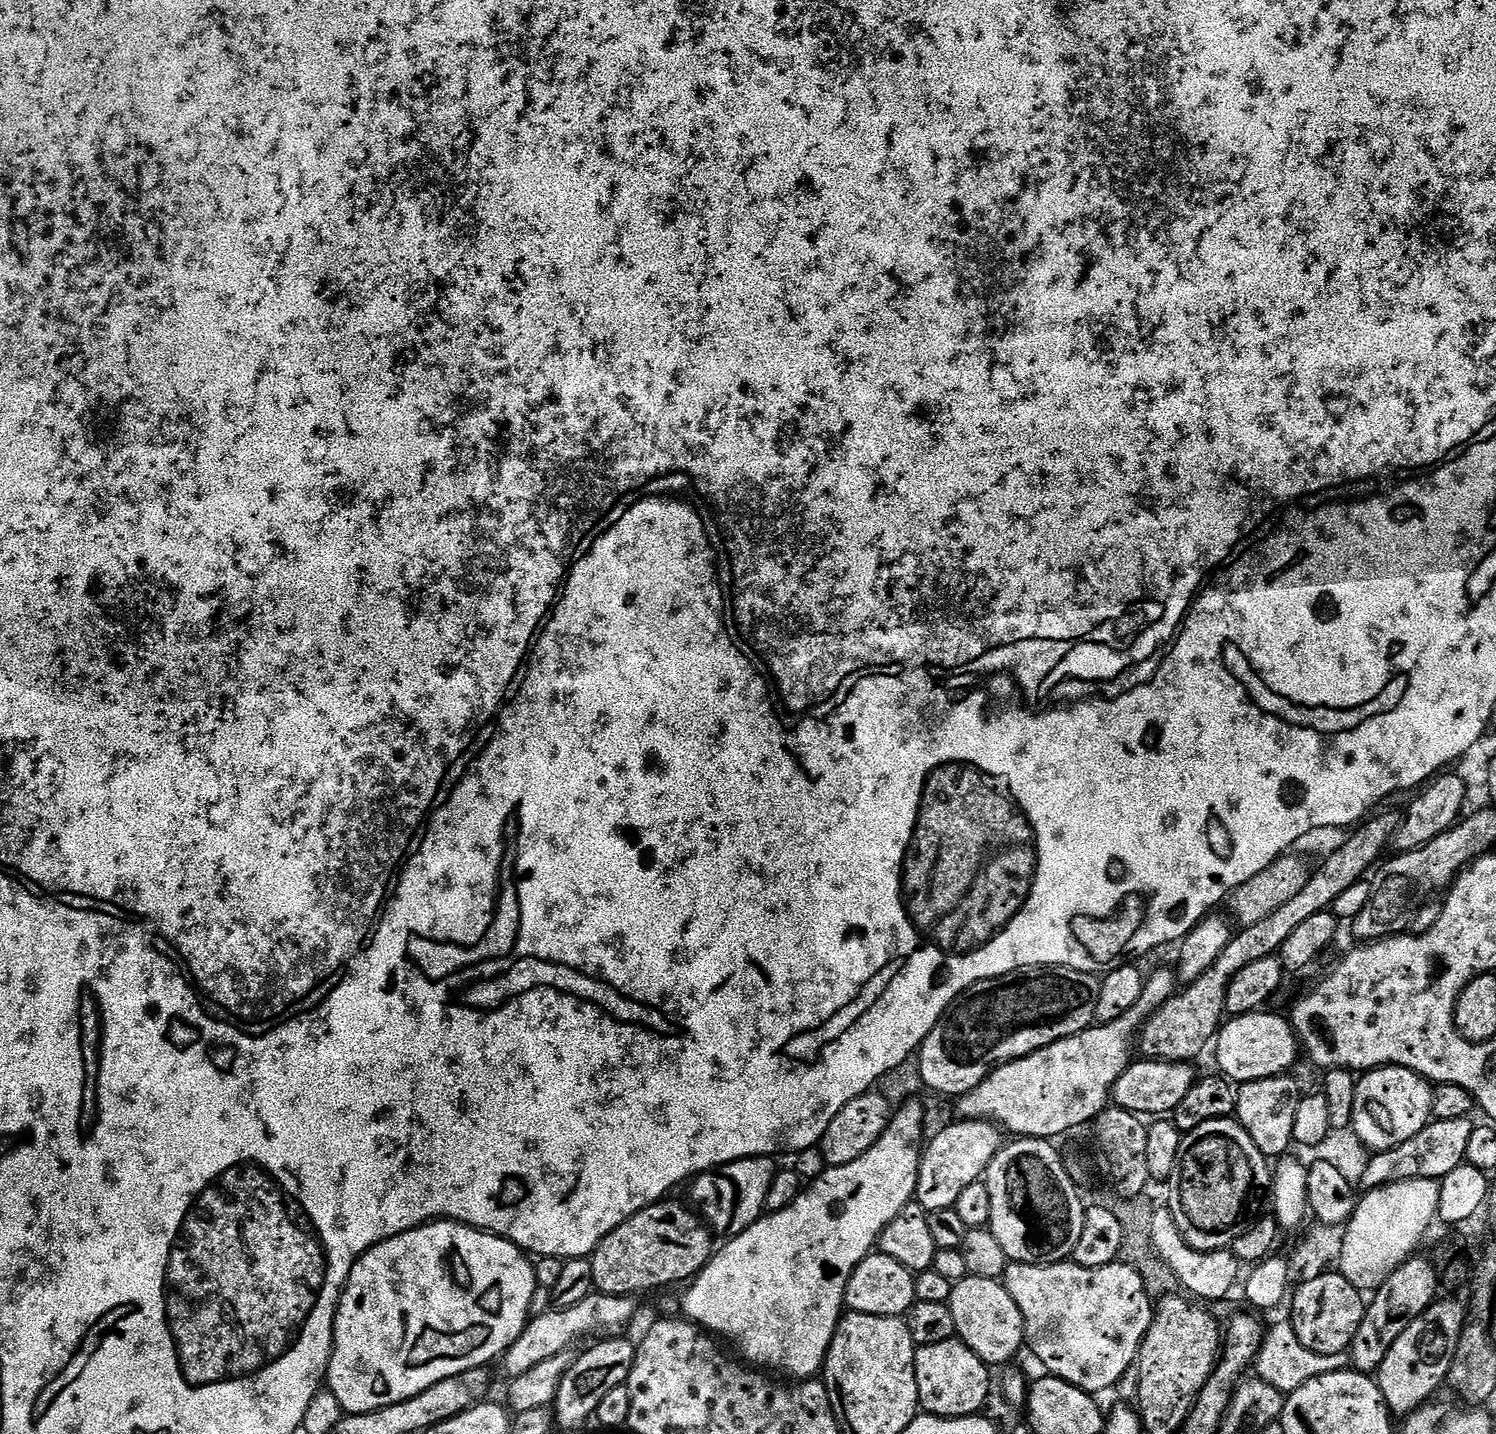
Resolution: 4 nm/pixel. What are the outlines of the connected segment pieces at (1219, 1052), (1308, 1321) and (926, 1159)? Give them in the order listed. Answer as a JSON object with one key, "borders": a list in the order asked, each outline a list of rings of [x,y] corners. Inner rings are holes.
{"borders":[[[[1261,1010],[1251,1012],[1245,1016],[1231,1017],[1214,1037],[1216,1064],[1220,1067],[1217,1068],[1219,1075],[1223,1076],[1225,1080],[1231,1082],[1233,1085],[1239,1086],[1241,1084],[1249,1084],[1250,1082],[1258,1082],[1262,1078],[1283,1076],[1293,1071],[1291,1068],[1296,1064],[1296,1052],[1298,1056],[1296,1032],[1285,1017],[1283,1020],[1282,1017],[1275,1016],[1274,1013],[1268,1011]]],[[[1331,1270],[1322,1273],[1318,1278],[1304,1281],[1293,1291],[1292,1314],[1290,1321],[1297,1332],[1298,1341],[1315,1354],[1332,1355],[1348,1352],[1352,1346],[1354,1334],[1358,1334],[1358,1326],[1362,1326],[1365,1297],[1339,1271]]],[[[960,1118],[955,1122],[957,1124],[946,1125],[932,1141],[927,1141],[920,1158],[920,1173],[914,1200],[928,1213],[943,1208],[955,1208],[958,1194],[962,1194],[966,1186],[970,1186],[987,1173],[990,1162],[1002,1147],[1001,1129],[992,1121]]]]}

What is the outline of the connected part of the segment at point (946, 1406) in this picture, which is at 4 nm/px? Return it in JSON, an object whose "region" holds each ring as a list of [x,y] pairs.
{"region":[[[953,1338],[946,1342],[937,1342],[934,1346],[919,1346],[916,1350],[916,1357],[914,1358],[914,1374],[918,1382],[918,1398],[920,1399],[921,1409],[930,1416],[974,1416],[985,1411],[984,1403],[988,1400],[988,1395],[991,1394],[992,1388],[994,1392],[994,1380],[992,1384],[992,1376],[989,1365],[982,1362],[982,1358],[978,1358],[978,1354],[974,1354],[974,1350],[970,1350],[970,1346],[966,1346],[959,1338]]]}

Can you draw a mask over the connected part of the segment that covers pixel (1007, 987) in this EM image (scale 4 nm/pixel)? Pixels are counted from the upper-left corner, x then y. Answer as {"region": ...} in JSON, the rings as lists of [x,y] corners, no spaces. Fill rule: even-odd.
{"region":[[[1059,966],[1020,968],[999,980],[980,980],[966,989],[956,999],[956,1003],[947,1008],[934,1030],[930,1030],[930,1034],[920,1045],[918,1063],[924,1088],[933,1088],[944,1096],[959,1098],[974,1090],[974,1086],[983,1082],[994,1069],[1093,1027],[1096,1020],[1096,995],[1099,993],[1100,985],[1093,973]]]}

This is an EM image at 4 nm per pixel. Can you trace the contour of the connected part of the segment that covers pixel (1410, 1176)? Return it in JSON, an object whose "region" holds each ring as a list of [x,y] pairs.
{"region":[[[1469,1118],[1432,1120],[1422,1130],[1418,1130],[1418,1134],[1414,1134],[1414,1138],[1406,1138],[1406,1142],[1402,1142],[1385,1152],[1369,1155],[1368,1165],[1358,1181],[1359,1187],[1364,1190],[1381,1188],[1387,1184],[1402,1182],[1403,1180],[1435,1180],[1438,1182],[1443,1176],[1450,1174],[1450,1170],[1458,1170],[1458,1166],[1465,1163],[1466,1145],[1470,1142],[1473,1127],[1473,1121]]]}

